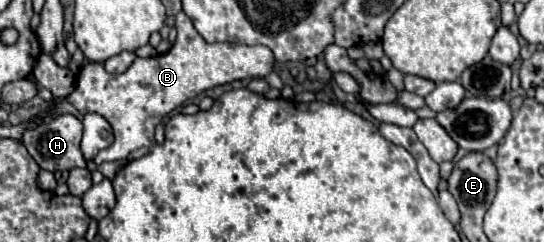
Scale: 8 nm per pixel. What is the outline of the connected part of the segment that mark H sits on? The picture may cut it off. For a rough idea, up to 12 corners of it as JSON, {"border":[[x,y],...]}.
{"border":[[72,114],[28,128],[24,146],[42,170],[86,166]]}

